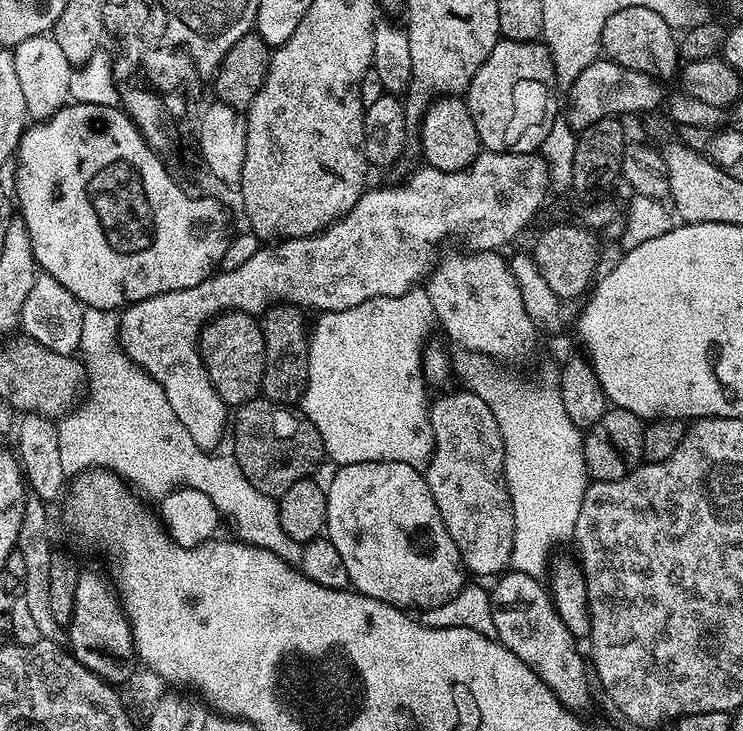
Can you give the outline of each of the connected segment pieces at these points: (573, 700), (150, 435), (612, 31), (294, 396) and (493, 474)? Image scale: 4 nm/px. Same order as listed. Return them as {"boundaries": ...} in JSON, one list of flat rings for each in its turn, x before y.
{"boundaries":[[[511,570,505,571,496,582,490,588,496,639,506,650,522,658,530,670,534,670,534,674,556,695,563,708,581,710,586,707,590,672,585,657,583,660,576,649,577,637,572,636,562,618,558,618,549,589,545,585,543,588,537,577]],[[103,308,87,309,82,318,82,332,80,338,79,355,82,357,82,368,86,373,86,384,88,380,88,393,84,396,84,401,80,405,77,403,59,421,56,433,58,434,58,454,62,454,62,470,66,474,84,474,89,470,107,470,115,473,121,480,127,482,137,493,145,492,148,496,156,496,155,498,163,498,172,491,173,488,186,487,194,490,202,490,202,494,206,494,206,498,210,498,210,502,214,502,214,506,220,511,221,517,225,521,232,523,232,528,237,537,245,544,253,544,255,548,264,548,267,552,281,557,289,566,299,565,302,556,302,545,294,542,290,538,290,534,286,534,286,530,282,530,282,522,280,521,280,505,275,499,266,494,262,494,262,490,254,490,254,486,250,486,250,478,246,478,246,474,242,474,242,466,238,466,238,462,228,454,209,454,202,451,198,446,194,446,194,438,190,438,190,434,186,430,186,426,182,426,182,422,178,422,178,414,174,414,174,410,170,407,170,401,166,398,166,390,162,390,162,386,158,386,158,382,154,382,152,378,144,373,142,368,137,364,133,364,118,347,118,316,115,311,105,310]],[[645,7,618,10,603,26,603,53,616,64,649,73,654,78,668,78,679,69,679,43,673,28,657,11]],[[273,304,259,317,262,338,264,339,264,369,262,370,263,399,276,404,296,406,304,399,308,385,308,341,309,333,304,332,305,309,294,304]],[[459,391,444,392,431,401,432,459,426,465,426,479,465,569,471,575,495,577,511,565,514,546,514,510,504,477,504,443,490,406,478,394]]]}

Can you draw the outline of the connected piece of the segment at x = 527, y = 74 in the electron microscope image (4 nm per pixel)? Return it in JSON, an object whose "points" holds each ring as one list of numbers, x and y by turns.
{"points":[[500,39,494,46,494,50,490,50,490,58,486,58,478,74,474,74,466,93,470,118,474,118,474,126,478,130,481,145,489,152,535,153,541,147,552,124,550,115,548,116,548,111,552,108,552,96,548,93,548,83,551,85,553,80,552,56,543,43,535,40,514,42]]}

